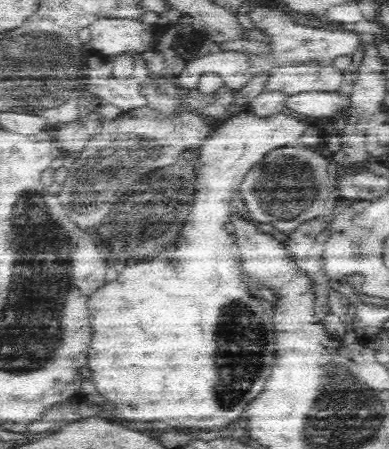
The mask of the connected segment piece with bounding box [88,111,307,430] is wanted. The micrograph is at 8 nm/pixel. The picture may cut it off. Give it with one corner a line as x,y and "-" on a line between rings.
251,112
238,114
232,118
226,119
223,123
216,126
216,130
208,137
208,142
198,150
197,159
194,162
194,188
195,193
192,196
192,204
190,210
186,214
182,232
179,232
180,238
176,242
176,250
168,250
168,252
158,252
158,256
154,256
154,260
146,260
146,262
136,262
124,270
119,270
120,276
114,282
104,284
102,288
98,288
90,300
88,300
88,308
90,308
90,324
92,324
92,344
90,344
90,352
88,352
88,368
92,372
92,382
96,386
96,390
108,398
110,402
114,402
118,406
118,410
122,410
122,416
128,421
134,422
166,422
172,428
202,428
202,430
214,430
214,428
222,428
228,426
230,422
234,422
250,404
252,398
256,398
262,388
266,378
272,372
274,366
274,330
270,324
268,314
264,314
262,306
258,304
258,300
250,294
246,282
242,282
241,262
238,258
232,256
232,244
235,243
235,236
226,232
224,225
230,223
232,214
236,211
237,199
236,192
246,176
246,173
254,168
266,154
274,151
280,146
294,146
298,139
306,130
307,124
300,122
292,116
280,113
270,118
259,118

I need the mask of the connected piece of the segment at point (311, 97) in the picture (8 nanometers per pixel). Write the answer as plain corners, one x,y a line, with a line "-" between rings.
304,92
288,96
285,106
302,116
335,117
348,113
349,100
337,92

